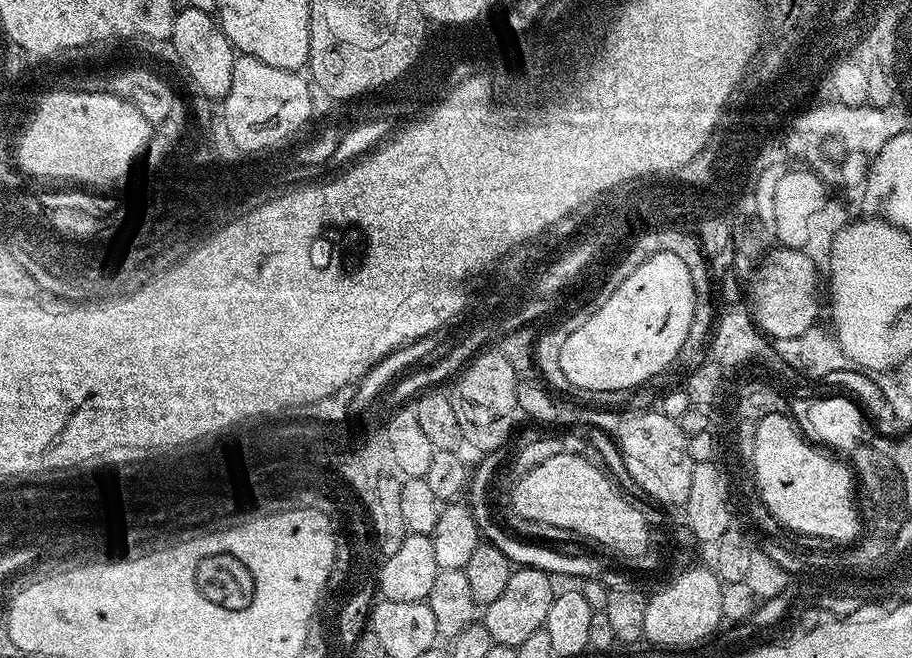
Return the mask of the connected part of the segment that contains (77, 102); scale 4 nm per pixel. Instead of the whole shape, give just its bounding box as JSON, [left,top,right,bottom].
[14,91,147,186]

